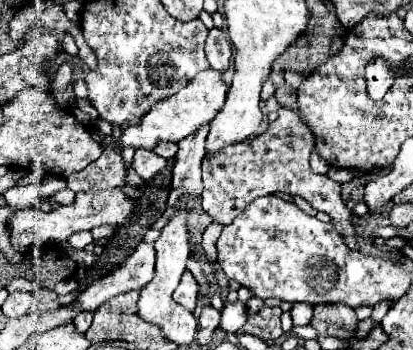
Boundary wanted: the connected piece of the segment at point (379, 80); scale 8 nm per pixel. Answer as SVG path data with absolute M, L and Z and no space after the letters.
M374 57L368 61L366 65L366 85L368 85L368 95L374 101L380 101L384 97L384 93L392 87L394 83L394 67L382 59L382 57Z

